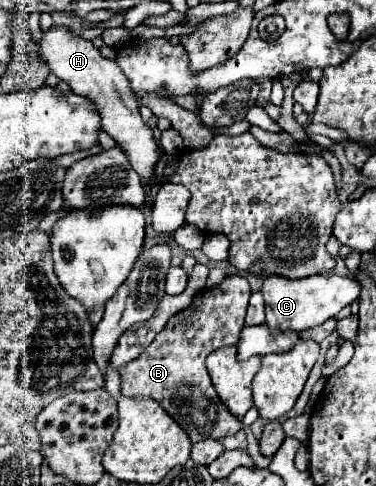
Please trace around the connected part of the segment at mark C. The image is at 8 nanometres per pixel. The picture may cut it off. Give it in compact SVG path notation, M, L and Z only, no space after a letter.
M336 273L312 275L304 279L266 277L262 295L266 303L266 323L270 329L304 331L336 317L346 305L352 305L360 295L360 283L356 279L342 277Z

